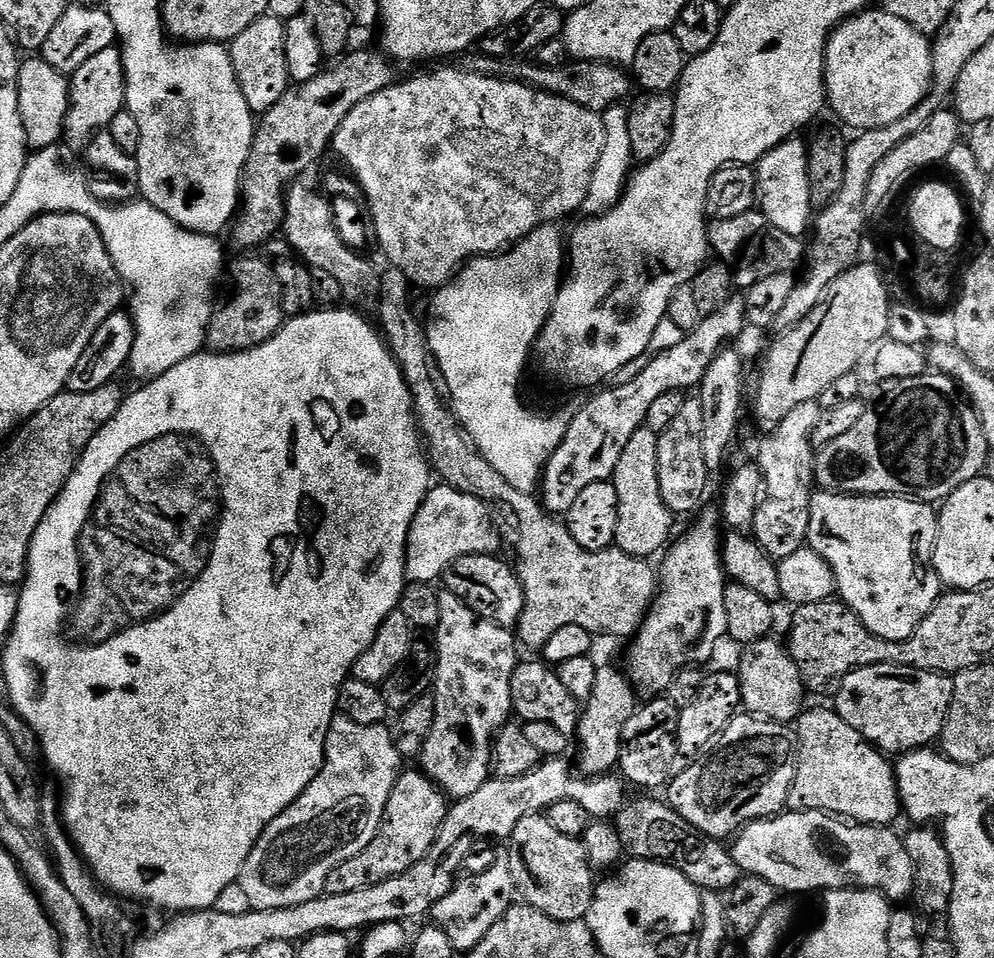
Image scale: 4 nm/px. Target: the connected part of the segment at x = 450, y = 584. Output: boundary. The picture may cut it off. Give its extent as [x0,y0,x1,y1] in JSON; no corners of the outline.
[442,554,524,630]

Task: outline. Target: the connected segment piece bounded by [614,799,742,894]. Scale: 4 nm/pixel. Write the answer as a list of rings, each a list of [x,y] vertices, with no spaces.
[[[629,799],[624,807],[616,813],[614,823],[618,834],[622,838],[625,849],[638,860],[658,860],[661,864],[669,864],[674,870],[678,870],[697,888],[705,892],[727,893],[740,881],[741,870],[734,862],[731,851],[721,841],[713,836],[706,836],[703,832],[686,822],[663,799],[660,800],[632,800]]]

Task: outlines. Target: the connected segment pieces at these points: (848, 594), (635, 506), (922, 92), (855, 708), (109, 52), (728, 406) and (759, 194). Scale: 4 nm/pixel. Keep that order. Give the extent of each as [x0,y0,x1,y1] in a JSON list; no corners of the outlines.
[[807,491,942,640],[611,426,674,558],[824,10,932,130],[834,664,954,754],[63,46,127,150],[698,346,744,470],[755,138,814,238]]

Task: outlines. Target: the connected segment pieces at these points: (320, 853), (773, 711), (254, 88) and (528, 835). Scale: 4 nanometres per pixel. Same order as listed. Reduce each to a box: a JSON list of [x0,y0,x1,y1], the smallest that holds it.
[[238,715,402,909],[738,639,806,726],[228,14,292,114],[508,814,594,920]]

